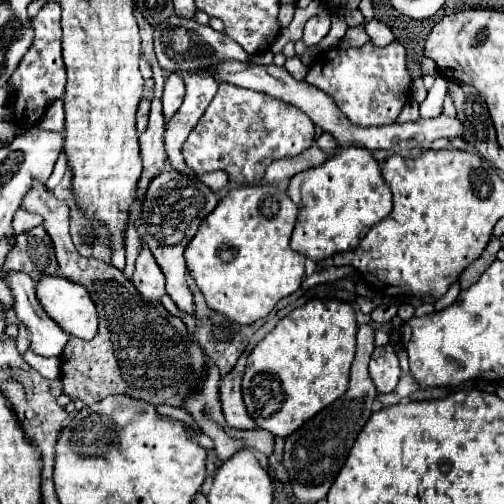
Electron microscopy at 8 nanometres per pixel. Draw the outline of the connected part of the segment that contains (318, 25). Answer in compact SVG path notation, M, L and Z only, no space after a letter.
M327 11L311 17L311 19L305 23L303 43L305 43L305 45L317 45L317 43L329 33L329 27L331 27L331 17L329 17Z

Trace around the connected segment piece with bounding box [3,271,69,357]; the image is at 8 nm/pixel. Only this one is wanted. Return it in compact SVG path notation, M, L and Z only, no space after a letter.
M11 271L11 275L5 275L3 279L11 287L11 295L15 295L13 309L17 319L29 329L31 349L43 357L59 357L69 335L39 305L35 283L21 271Z

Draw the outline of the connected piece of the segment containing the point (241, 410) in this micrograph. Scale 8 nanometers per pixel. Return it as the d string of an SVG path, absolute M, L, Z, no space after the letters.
M241 357L233 371L223 379L219 387L221 395L221 405L223 405L223 415L227 419L227 425L233 429L255 429L255 421L247 415L243 397L241 397L241 379L245 371L245 361L247 357Z

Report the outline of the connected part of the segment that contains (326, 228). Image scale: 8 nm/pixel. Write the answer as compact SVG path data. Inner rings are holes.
M363 147L339 149L327 163L293 175L287 195L299 207L291 247L313 261L323 261L339 251L355 249L367 231L385 219L393 207L391 191L381 177L379 163L373 153ZM309 195L315 201L311 209L303 205L303 199Z

